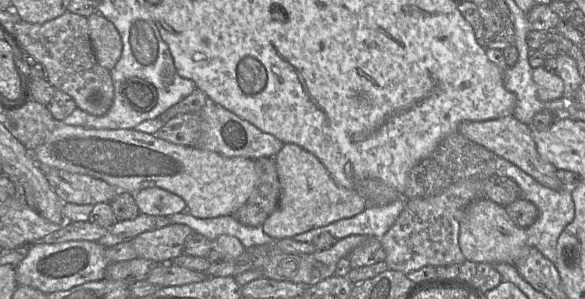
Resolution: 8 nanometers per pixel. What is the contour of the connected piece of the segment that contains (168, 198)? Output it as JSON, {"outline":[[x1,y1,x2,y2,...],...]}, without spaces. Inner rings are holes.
{"outline":[[157,187,142,189,133,197,141,214,171,216,186,210,181,197]]}

